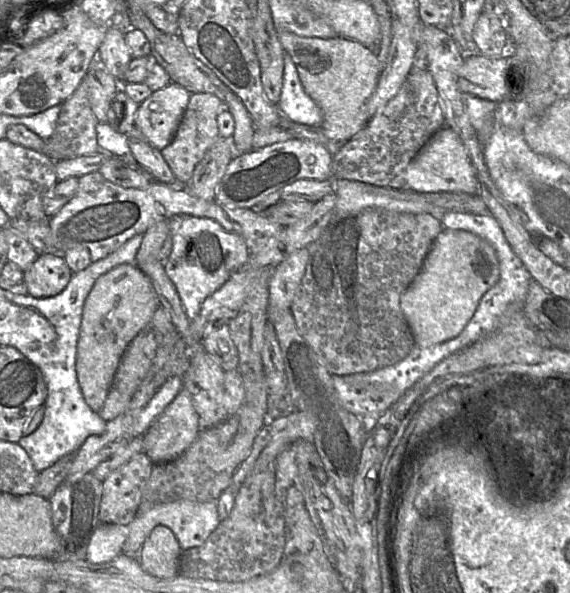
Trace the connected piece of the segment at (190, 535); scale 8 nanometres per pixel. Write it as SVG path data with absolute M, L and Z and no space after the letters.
M177 500L173 502L140 504L134 520L128 525L128 537L121 554L137 558L142 545L156 526L168 527L175 535L182 551L202 546L220 523L217 500L194 502Z

